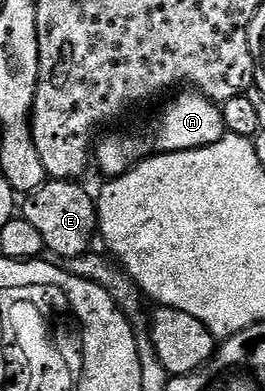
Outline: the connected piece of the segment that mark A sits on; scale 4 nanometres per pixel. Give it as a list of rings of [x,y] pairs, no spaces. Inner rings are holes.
[[[183,90],[174,96],[176,99],[172,103],[165,104],[163,112],[156,117],[155,128],[151,131],[151,143],[147,139],[134,139],[131,135],[111,135],[108,139],[101,140],[102,138],[100,138],[98,140],[93,151],[93,159],[97,167],[99,163],[100,169],[105,173],[104,176],[123,175],[129,168],[134,167],[140,159],[148,158],[152,152],[201,149],[223,139],[228,127],[226,121],[223,120],[222,113],[219,112],[222,110],[211,100],[199,94],[198,90]]]

